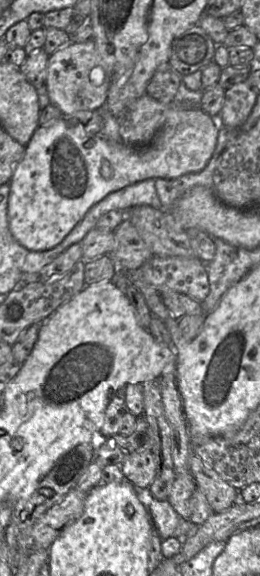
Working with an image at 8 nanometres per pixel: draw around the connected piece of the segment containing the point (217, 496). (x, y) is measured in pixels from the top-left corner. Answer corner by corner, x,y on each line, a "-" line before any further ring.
191,451
190,471
207,498
214,514
222,513
239,502
240,493

